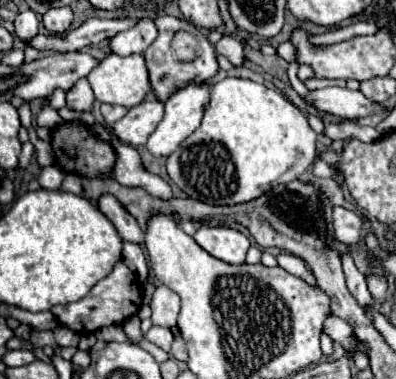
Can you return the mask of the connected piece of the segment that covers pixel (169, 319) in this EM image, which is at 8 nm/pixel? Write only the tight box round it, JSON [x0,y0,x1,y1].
[152,285,180,327]

